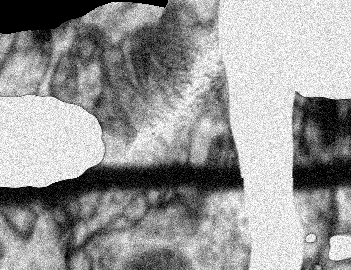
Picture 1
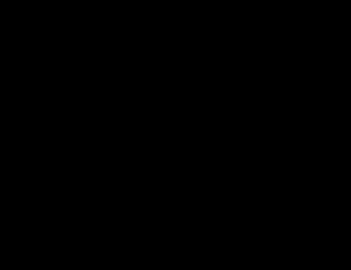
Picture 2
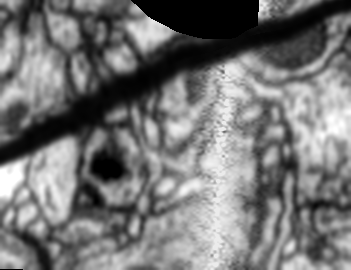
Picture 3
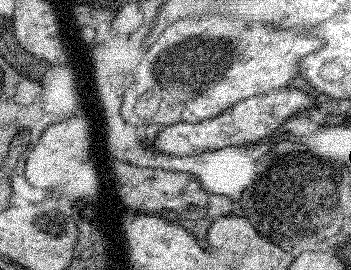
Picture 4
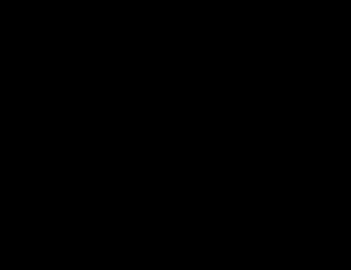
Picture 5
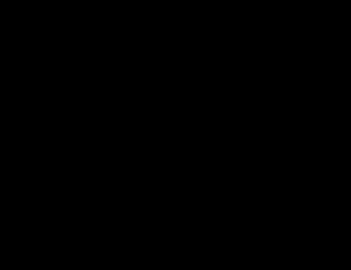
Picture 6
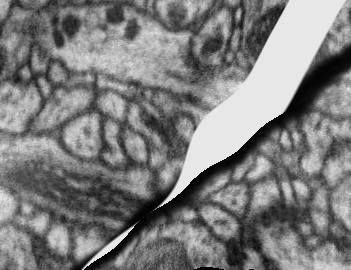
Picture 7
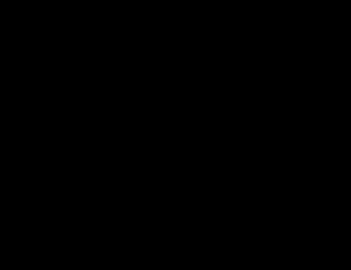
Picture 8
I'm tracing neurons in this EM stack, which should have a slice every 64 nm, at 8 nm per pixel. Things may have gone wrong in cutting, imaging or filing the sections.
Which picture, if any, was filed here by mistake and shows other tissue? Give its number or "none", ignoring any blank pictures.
4

